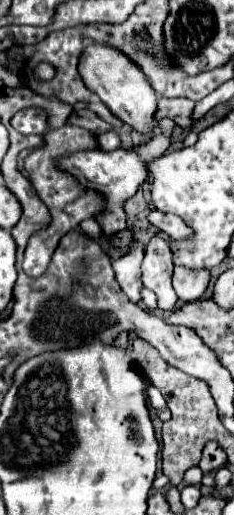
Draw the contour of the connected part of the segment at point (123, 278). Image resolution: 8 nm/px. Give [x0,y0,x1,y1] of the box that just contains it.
[113,242,145,302]

